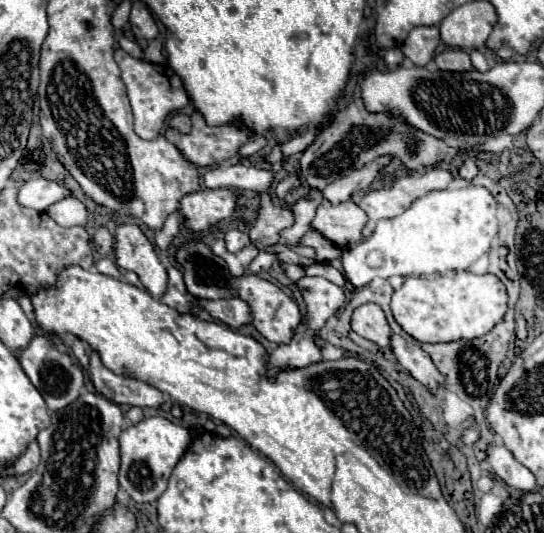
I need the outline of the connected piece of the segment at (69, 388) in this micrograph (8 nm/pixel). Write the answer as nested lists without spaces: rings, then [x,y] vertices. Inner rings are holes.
[[[35,336],[31,346],[19,352],[19,362],[27,372],[33,386],[41,392],[49,410],[61,410],[79,398],[79,392],[85,384],[85,374],[81,366],[67,354],[59,352],[47,336]]]

